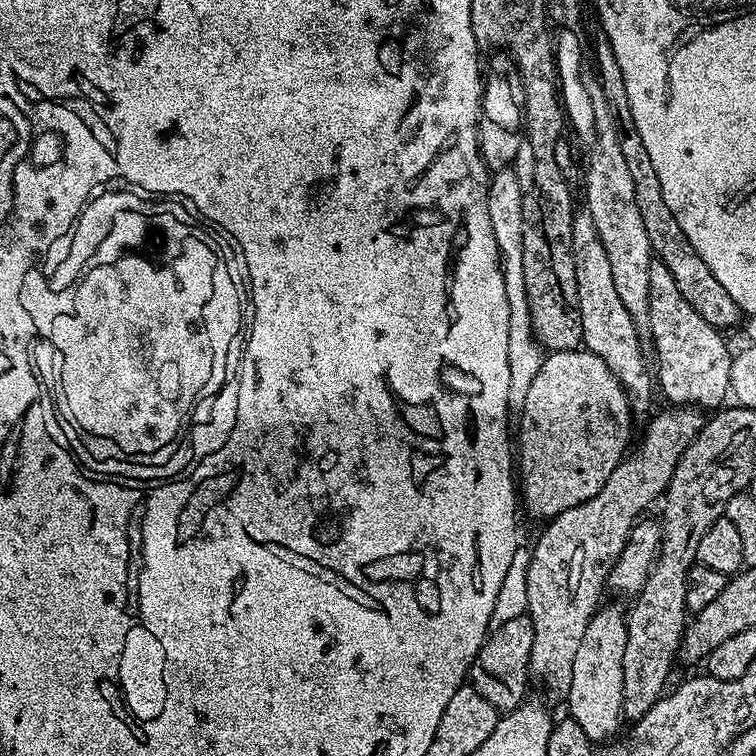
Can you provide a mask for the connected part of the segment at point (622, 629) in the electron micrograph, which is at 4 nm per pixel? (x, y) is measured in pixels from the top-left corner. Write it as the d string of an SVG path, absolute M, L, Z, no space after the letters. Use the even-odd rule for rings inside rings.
M601 607L592 617L590 626L586 626L582 646L578 646L578 654L574 657L574 678L570 678L570 690L566 697L567 715L578 722L586 738L594 742L607 741L621 731L624 711L622 654L626 654L627 629L628 622L623 611Z

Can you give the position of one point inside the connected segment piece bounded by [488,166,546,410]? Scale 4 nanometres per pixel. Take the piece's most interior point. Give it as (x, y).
(506, 203)

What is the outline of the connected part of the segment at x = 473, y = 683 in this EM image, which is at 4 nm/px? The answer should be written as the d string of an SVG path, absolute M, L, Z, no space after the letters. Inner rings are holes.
M527 616L513 618L503 626L492 628L478 650L470 669L470 686L496 708L497 713L513 712L525 703L530 681L530 646L534 646L534 622Z

